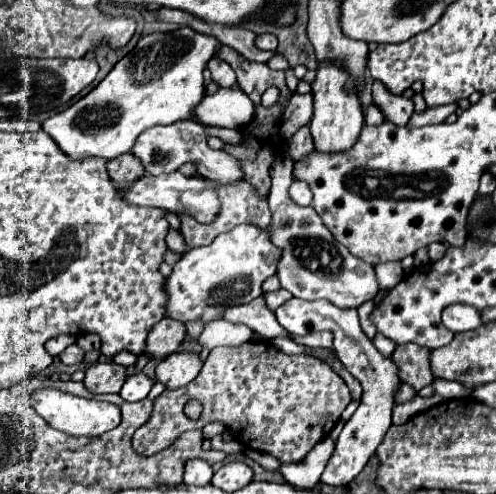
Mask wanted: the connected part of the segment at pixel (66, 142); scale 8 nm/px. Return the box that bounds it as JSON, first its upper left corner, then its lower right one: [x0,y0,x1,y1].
[43,27,219,161]

